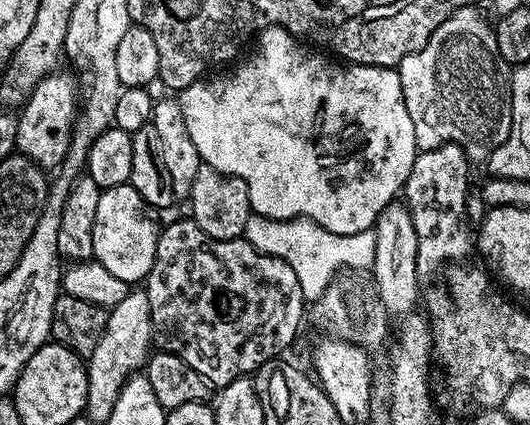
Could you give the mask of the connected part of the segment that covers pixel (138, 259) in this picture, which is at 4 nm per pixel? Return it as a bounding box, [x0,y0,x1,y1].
[93,185,159,283]

